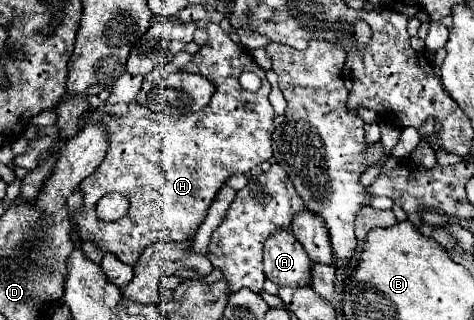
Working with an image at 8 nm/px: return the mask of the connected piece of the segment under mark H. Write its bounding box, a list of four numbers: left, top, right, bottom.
[72,22,276,266]

